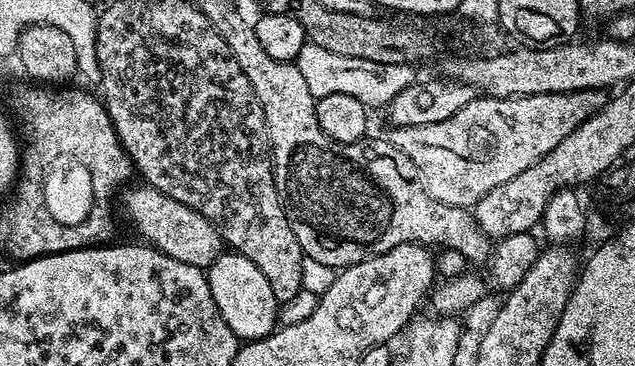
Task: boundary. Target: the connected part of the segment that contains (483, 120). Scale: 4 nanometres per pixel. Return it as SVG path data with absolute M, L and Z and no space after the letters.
M599 90L584 92L546 92L532 96L511 96L502 100L496 96L484 95L469 102L453 118L445 118L445 122L433 122L429 126L409 126L395 128L389 139L395 147L407 155L417 166L423 184L441 202L449 206L470 209L493 186L501 186L501 182L509 182L509 178L517 178L521 170L529 170L549 150L561 142L561 138L569 138L581 122L585 122L594 113L598 112L605 103L604 93Z

